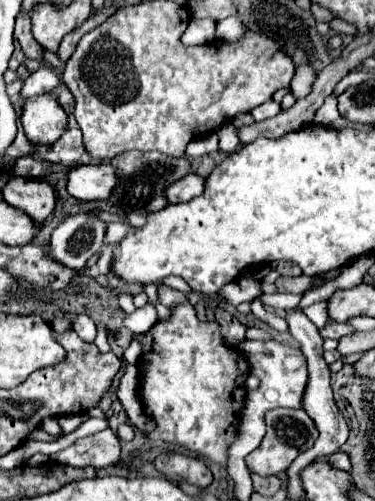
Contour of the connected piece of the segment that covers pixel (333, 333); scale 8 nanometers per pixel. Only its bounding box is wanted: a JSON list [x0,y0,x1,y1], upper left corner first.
[321,322,357,340]

